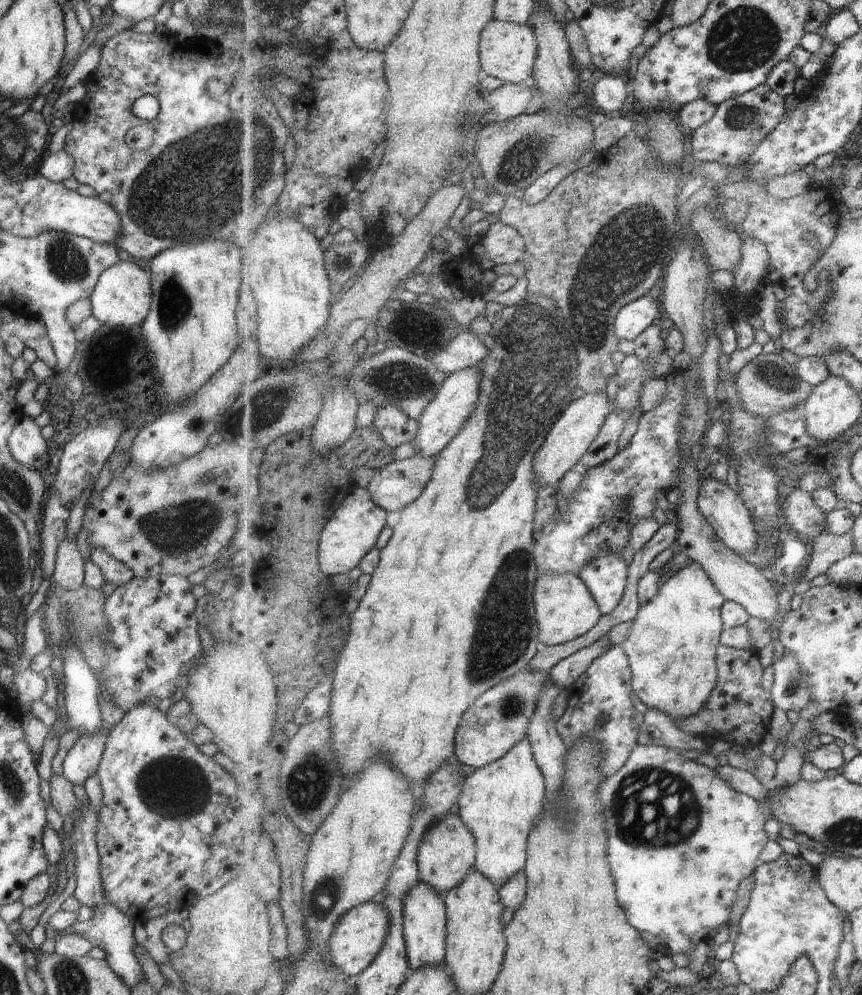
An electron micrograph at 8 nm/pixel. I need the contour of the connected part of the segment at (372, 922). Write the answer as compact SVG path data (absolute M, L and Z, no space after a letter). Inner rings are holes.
M367 901L340 918L336 934L330 939L331 960L351 978L357 978L373 964L390 931L390 914L382 903Z

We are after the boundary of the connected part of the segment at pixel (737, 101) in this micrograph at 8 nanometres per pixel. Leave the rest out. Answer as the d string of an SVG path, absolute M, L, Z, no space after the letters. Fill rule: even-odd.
M769 83L725 101L717 108L715 116L692 134L691 144L695 161L717 161L736 169L741 164L751 162L761 144L784 122L787 113L785 103L788 101L791 100L781 96Z

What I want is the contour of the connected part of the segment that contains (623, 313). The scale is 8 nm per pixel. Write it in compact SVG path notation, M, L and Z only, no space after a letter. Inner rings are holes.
M645 295L619 311L615 319L615 332L619 338L633 342L642 332L652 327L655 320L663 317L663 302Z

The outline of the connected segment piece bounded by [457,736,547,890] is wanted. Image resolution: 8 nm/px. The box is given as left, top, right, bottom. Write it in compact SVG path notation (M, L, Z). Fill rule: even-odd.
M527 736L503 758L475 769L463 783L458 814L476 836L475 868L489 877L498 890L527 864L527 842L546 798L546 782Z

